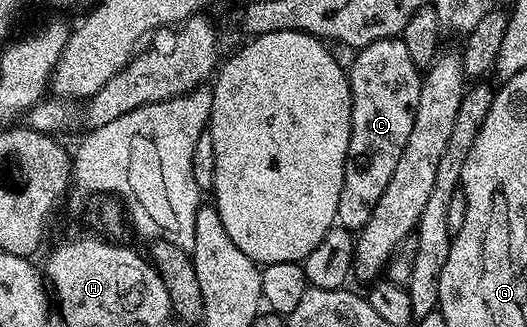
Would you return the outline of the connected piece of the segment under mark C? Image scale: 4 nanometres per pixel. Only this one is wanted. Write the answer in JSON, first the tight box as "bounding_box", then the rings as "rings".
{"bounding_box":[337,38,422,230],"rings":[[[401,38],[372,42],[372,46],[357,49],[353,56],[354,61],[348,64],[352,98],[350,141],[344,186],[337,202],[337,223],[343,228],[360,230],[372,218],[372,210],[404,152],[416,116],[416,102],[420,102],[422,76]]]}

